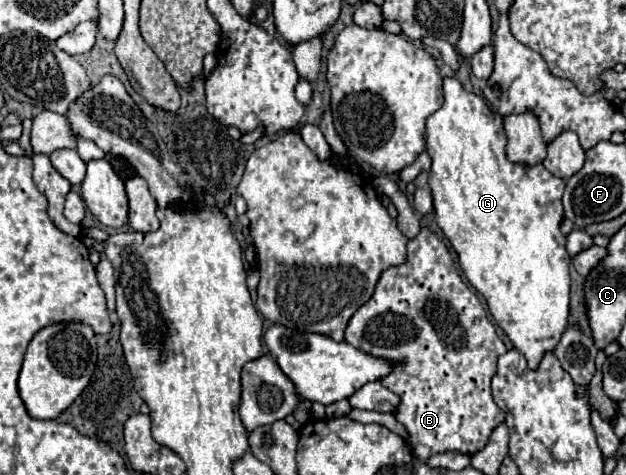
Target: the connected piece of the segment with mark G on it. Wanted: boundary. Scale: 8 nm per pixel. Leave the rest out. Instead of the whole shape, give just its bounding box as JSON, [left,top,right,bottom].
[426,77,570,369]

